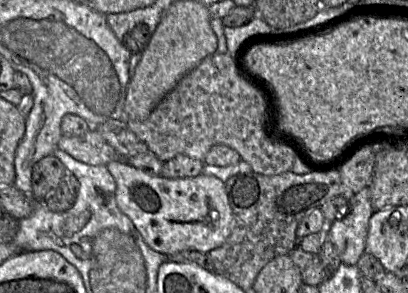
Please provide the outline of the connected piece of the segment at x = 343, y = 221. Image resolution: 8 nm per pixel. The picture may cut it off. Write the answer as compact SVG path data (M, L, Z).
M370 185L351 197L348 203L348 214L328 223L324 235L333 242L342 263L356 265L365 252L369 220L374 212Z

